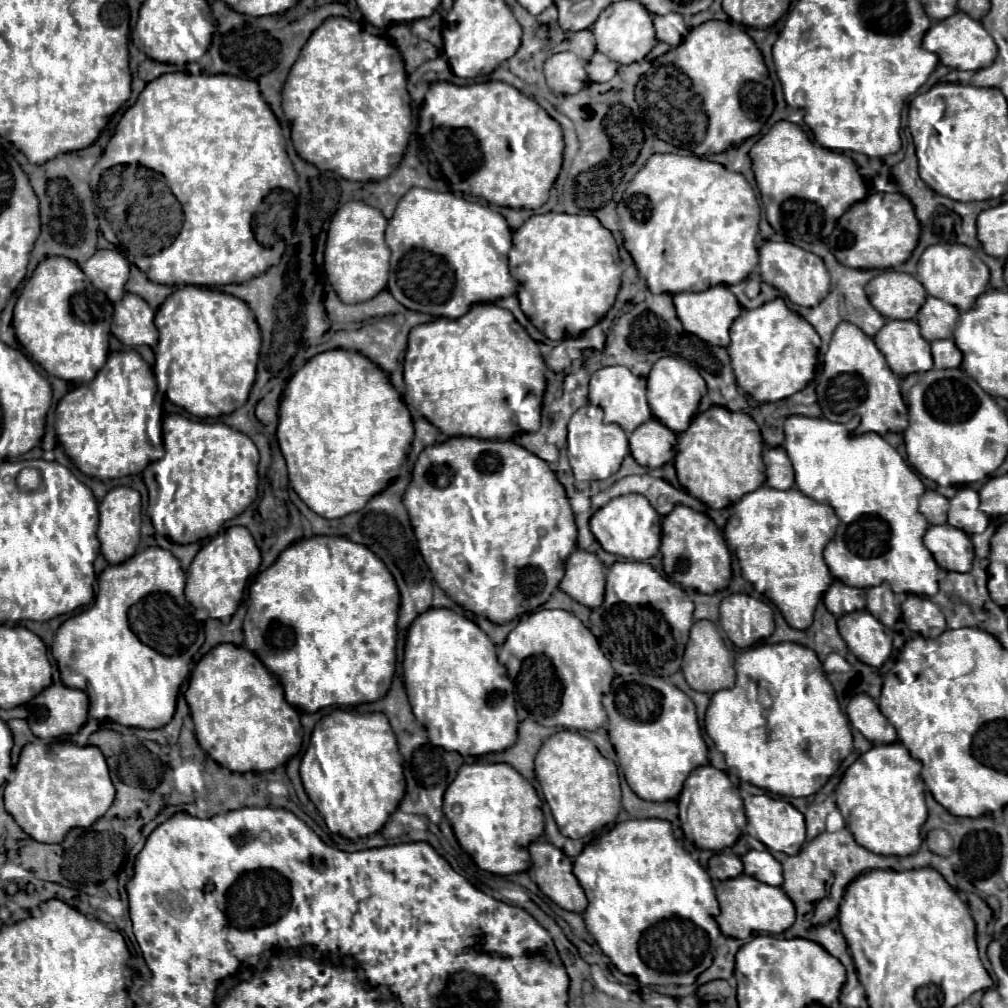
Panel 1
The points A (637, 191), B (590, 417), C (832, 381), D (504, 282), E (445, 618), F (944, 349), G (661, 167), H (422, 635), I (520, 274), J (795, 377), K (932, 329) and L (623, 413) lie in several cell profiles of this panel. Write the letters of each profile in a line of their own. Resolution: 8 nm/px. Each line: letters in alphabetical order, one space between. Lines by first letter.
A G
B
C
D
E H
F
I
J
K
L

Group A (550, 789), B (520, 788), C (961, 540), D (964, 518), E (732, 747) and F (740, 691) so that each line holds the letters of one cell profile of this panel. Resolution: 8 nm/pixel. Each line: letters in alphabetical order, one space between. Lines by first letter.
A
B
C
D
E F

